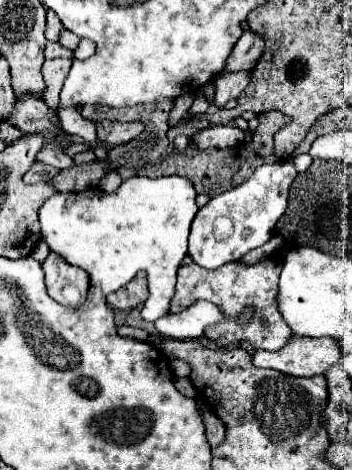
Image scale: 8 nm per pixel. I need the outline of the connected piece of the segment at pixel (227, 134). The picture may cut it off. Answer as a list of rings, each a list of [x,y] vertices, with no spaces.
[[[212,126],[202,132],[198,132],[192,142],[198,148],[208,148],[208,146],[236,146],[244,142],[244,132],[234,126]]]

